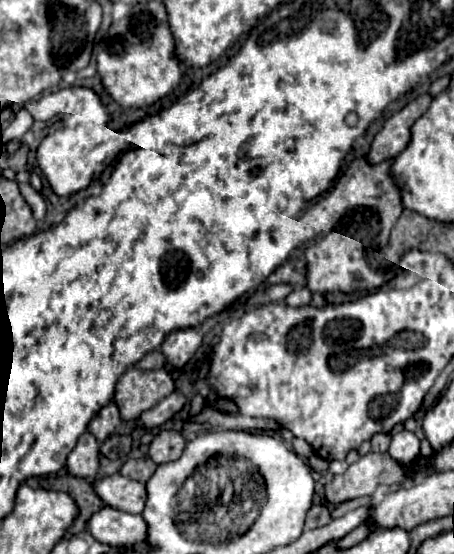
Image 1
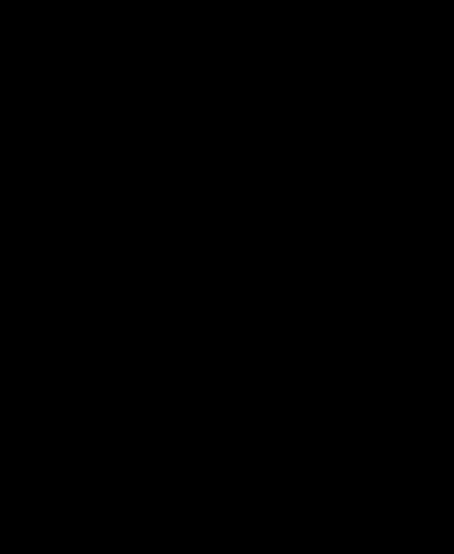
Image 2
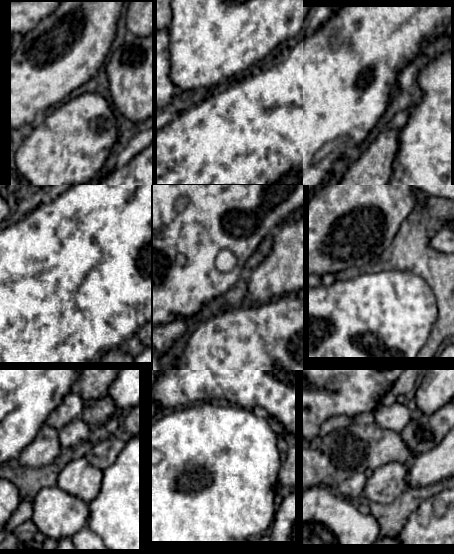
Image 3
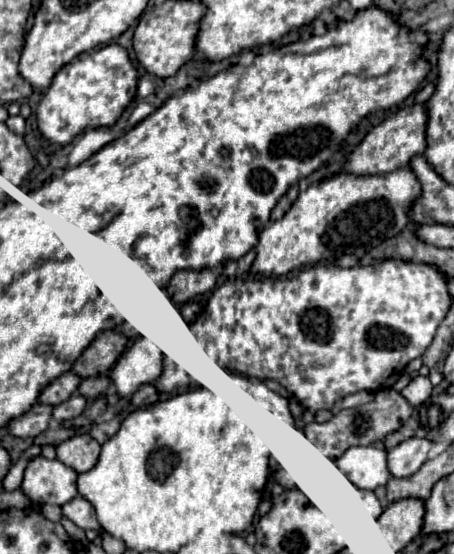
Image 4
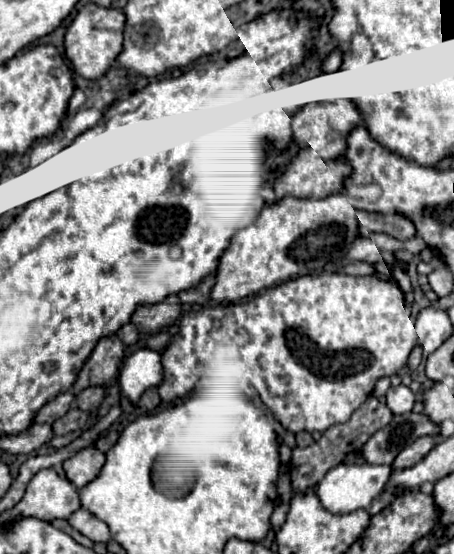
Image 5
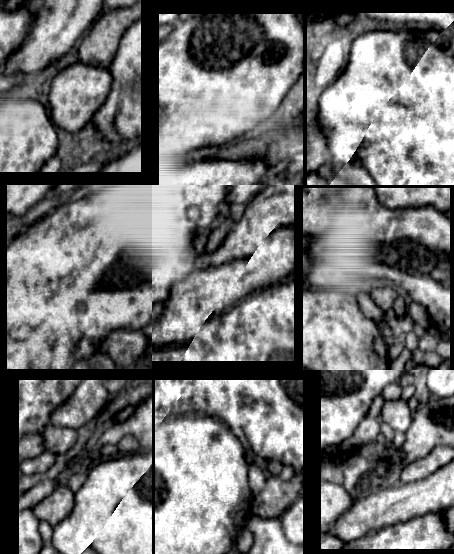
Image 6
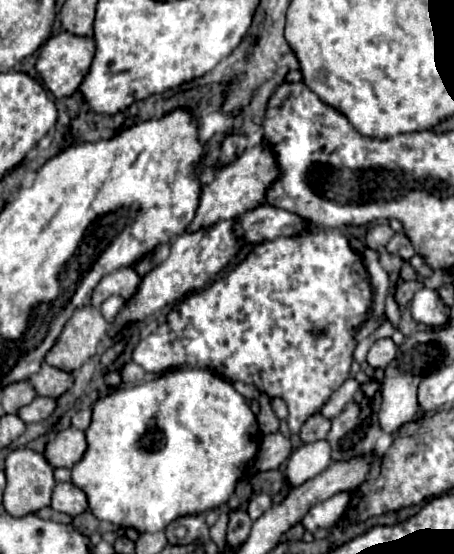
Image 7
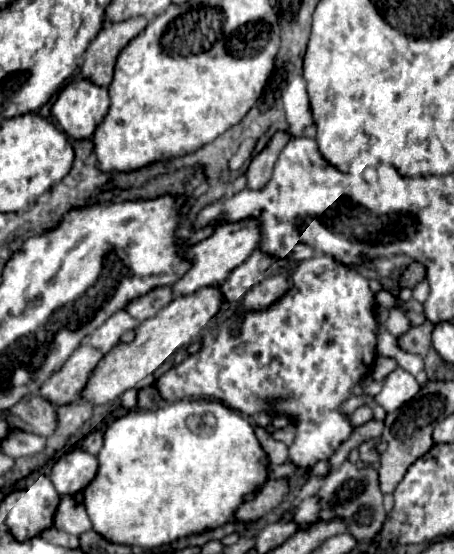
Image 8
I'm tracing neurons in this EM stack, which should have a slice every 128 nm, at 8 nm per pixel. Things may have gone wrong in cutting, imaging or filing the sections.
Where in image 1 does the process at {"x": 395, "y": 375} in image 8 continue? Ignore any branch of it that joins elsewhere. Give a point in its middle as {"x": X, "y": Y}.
{"x": 406, "y": 448}

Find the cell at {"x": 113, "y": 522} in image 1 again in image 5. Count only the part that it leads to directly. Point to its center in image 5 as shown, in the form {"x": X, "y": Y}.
{"x": 50, "y": 497}

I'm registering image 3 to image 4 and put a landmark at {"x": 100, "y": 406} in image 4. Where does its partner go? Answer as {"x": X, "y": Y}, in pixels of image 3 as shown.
{"x": 94, "y": 428}

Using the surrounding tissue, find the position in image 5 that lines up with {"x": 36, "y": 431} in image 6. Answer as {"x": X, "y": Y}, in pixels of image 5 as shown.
{"x": 55, "y": 394}

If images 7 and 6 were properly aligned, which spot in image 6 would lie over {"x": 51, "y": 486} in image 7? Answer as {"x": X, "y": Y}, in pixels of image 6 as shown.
{"x": 30, "y": 540}

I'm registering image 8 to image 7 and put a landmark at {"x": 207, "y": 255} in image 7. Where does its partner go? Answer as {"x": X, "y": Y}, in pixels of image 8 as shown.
{"x": 217, "y": 305}

